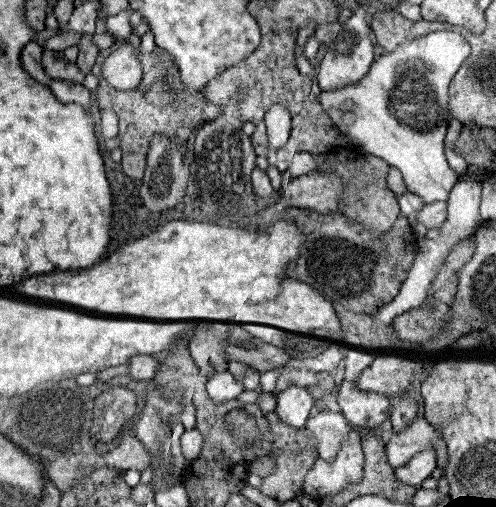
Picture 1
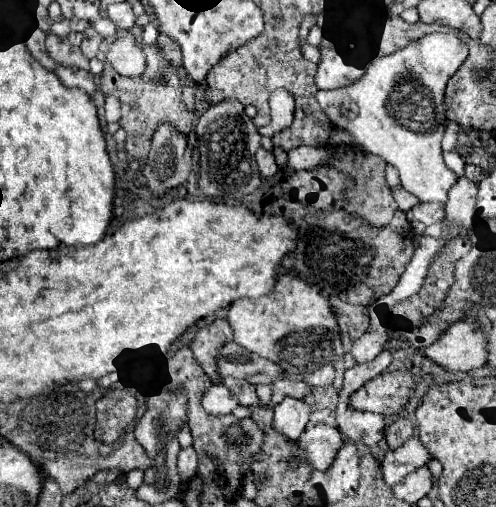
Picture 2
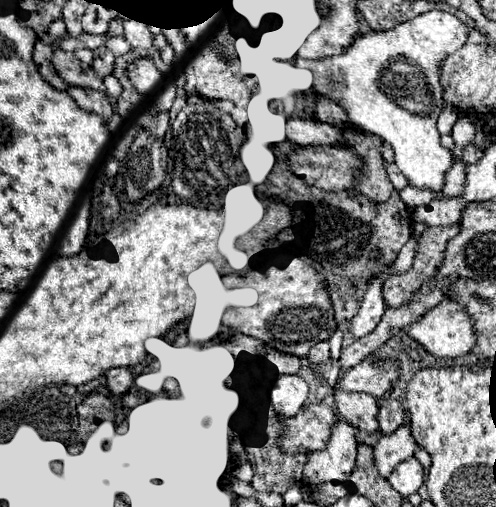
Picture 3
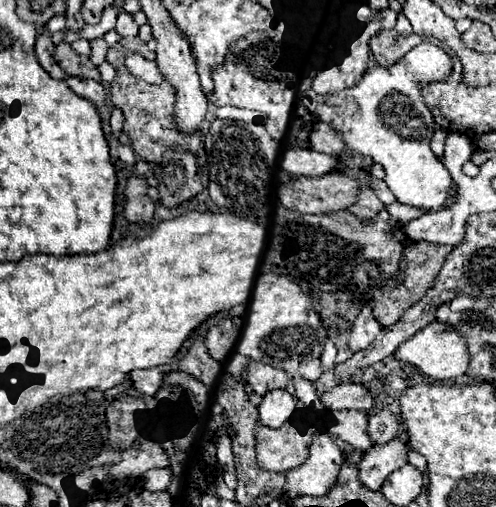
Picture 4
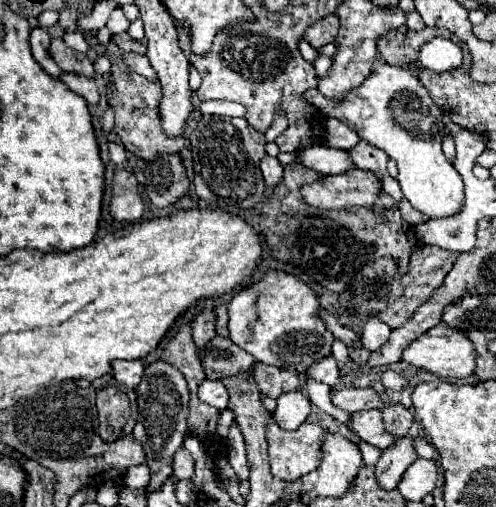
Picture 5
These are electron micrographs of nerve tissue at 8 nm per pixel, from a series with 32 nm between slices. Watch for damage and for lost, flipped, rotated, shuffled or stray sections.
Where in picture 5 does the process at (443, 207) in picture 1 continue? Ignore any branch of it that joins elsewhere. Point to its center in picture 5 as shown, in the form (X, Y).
(408, 212)

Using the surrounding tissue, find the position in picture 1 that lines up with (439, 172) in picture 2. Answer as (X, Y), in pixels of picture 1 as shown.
(442, 171)

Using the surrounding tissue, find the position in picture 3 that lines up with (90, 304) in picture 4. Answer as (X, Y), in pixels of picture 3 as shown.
(63, 305)

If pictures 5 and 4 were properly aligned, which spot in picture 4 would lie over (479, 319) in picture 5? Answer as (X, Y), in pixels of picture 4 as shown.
(469, 318)

